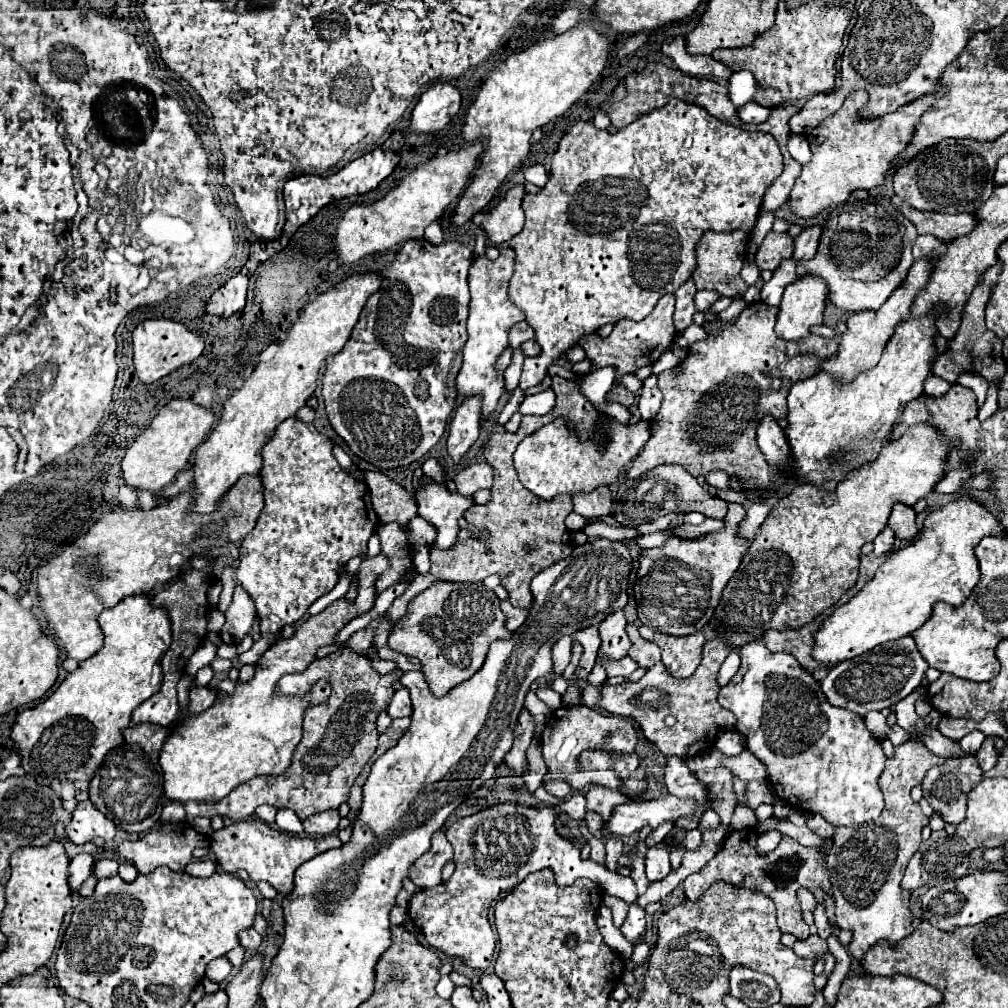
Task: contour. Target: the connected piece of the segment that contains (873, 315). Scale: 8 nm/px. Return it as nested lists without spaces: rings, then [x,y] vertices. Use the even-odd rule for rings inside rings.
[[[929,258],[915,260],[915,264],[909,270],[909,276],[905,278],[905,282],[889,296],[889,300],[877,312],[855,312],[855,314],[851,314],[849,320],[847,320],[847,330],[841,334],[841,342],[839,342],[837,354],[831,360],[825,360],[819,370],[831,374],[839,382],[851,382],[857,374],[873,368],[879,362],[879,358],[881,358],[885,342],[893,336],[895,326],[899,322],[903,322],[905,318],[909,318],[909,308],[913,304],[913,298],[927,284],[929,274],[931,274]]]

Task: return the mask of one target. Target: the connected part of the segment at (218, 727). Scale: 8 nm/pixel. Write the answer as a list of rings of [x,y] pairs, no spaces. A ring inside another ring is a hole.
[[[385,554],[367,558],[357,572],[359,594],[353,604],[343,598],[329,604],[321,614],[311,616],[301,626],[297,626],[291,638],[277,640],[257,662],[255,676],[249,682],[235,684],[235,692],[227,694],[217,690],[217,700],[199,716],[189,716],[173,734],[167,736],[159,764],[163,768],[163,790],[167,800],[173,802],[217,802],[225,798],[235,786],[245,784],[247,780],[261,774],[281,774],[289,768],[289,760],[295,752],[295,746],[301,740],[303,712],[309,704],[321,704],[329,698],[329,684],[319,680],[311,692],[305,696],[273,696],[275,684],[281,676],[303,672],[315,658],[321,646],[333,644],[335,634],[355,616],[369,612],[375,604],[375,580],[381,572],[389,568]]]

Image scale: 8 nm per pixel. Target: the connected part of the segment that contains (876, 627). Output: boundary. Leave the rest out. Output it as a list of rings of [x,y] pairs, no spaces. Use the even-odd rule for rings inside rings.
[[[963,496],[943,508],[927,514],[919,538],[895,550],[877,570],[875,578],[867,582],[847,604],[839,606],[823,620],[813,634],[813,660],[835,666],[851,660],[883,642],[897,640],[923,626],[937,600],[959,606],[979,582],[979,564],[973,548],[983,536],[1003,536],[1001,522],[981,508],[975,500]]]

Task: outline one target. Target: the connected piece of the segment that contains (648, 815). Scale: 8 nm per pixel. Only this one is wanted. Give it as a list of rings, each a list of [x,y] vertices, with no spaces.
[[[663,794],[659,800],[633,800],[613,808],[611,818],[603,828],[611,836],[631,836],[643,826],[657,828],[667,820],[675,822],[679,816],[689,816],[693,814],[693,808],[695,802],[691,798],[679,800],[673,794]]]

